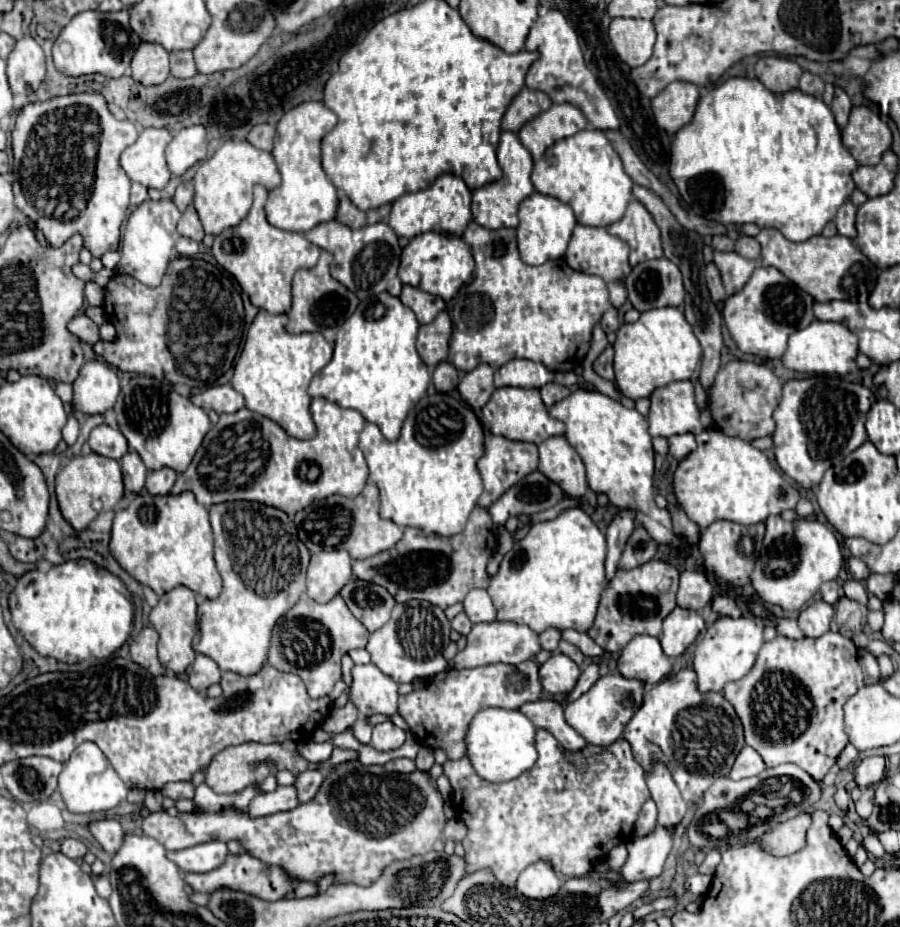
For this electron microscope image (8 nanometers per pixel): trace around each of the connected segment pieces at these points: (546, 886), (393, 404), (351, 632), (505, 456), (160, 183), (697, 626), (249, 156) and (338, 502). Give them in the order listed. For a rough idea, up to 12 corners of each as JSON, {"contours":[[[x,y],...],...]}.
{"contours":[[[531,863],[515,889],[529,899],[553,897],[561,879],[549,863]],[[399,297],[361,301],[309,395],[387,441],[431,373]],[[341,595],[301,597],[273,629],[267,663],[313,699],[369,631]],[[489,437],[477,463],[487,509],[535,471],[537,445]],[[143,129],[121,153],[127,177],[163,189],[167,129]],[[675,607],[659,635],[679,657],[705,627],[697,611]],[[225,141],[193,177],[209,235],[239,225],[253,187],[275,189],[273,155]],[[379,489],[333,495],[295,515],[313,553],[367,559],[403,535],[379,517]]]}

